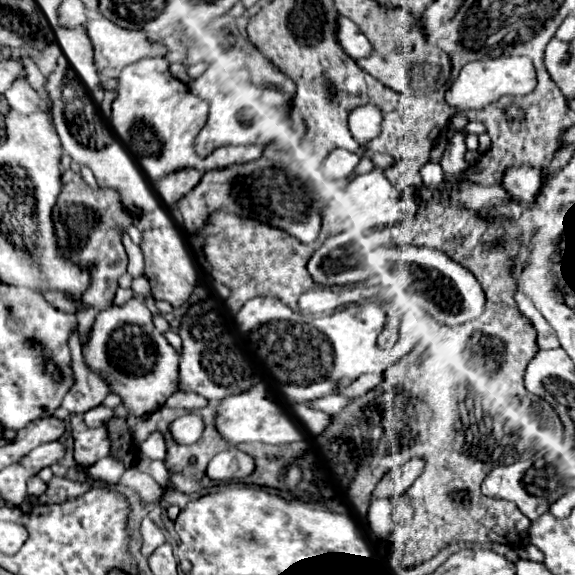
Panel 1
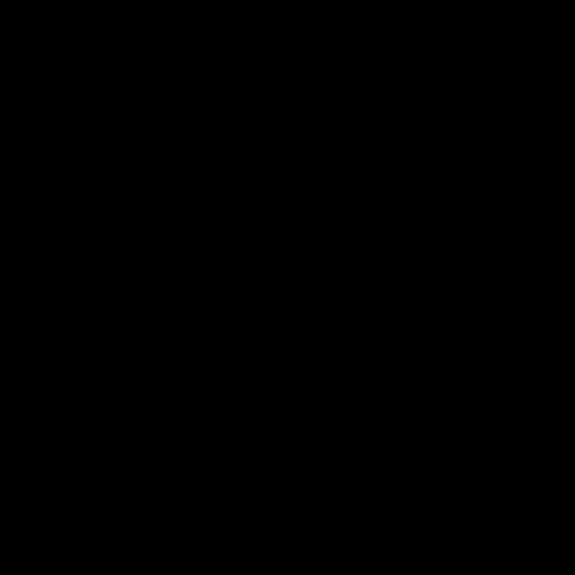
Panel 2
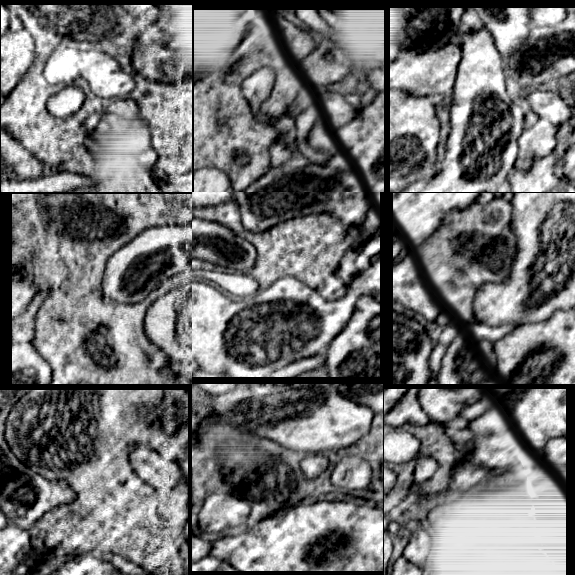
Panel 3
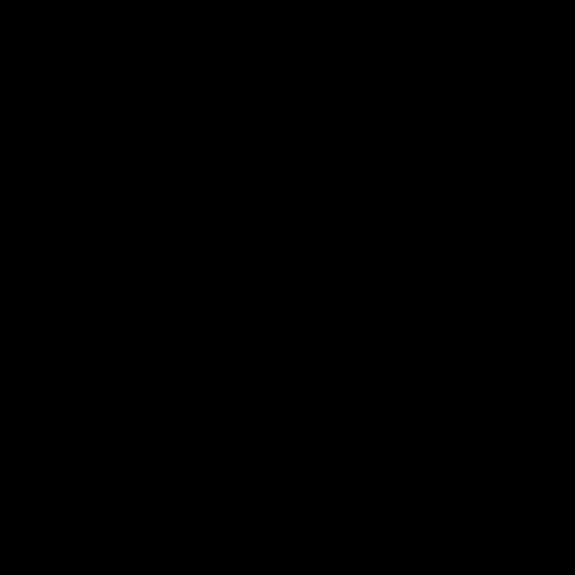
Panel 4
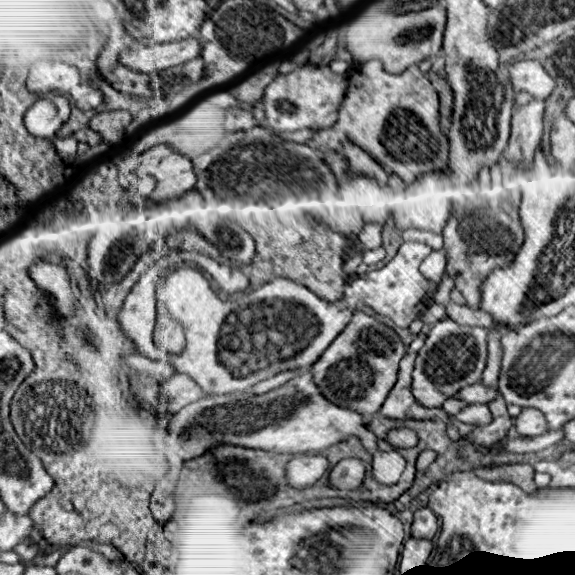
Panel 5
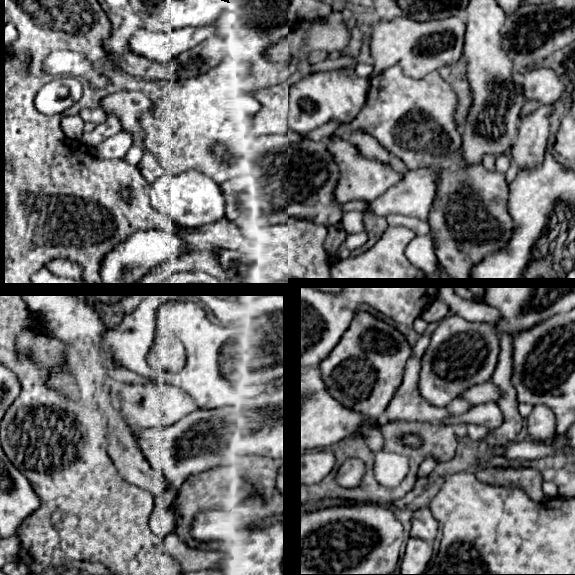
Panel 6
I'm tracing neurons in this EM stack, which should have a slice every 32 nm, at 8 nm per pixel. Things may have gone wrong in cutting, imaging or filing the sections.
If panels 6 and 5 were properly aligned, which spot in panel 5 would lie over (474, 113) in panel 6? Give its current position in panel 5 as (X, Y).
(461, 114)

